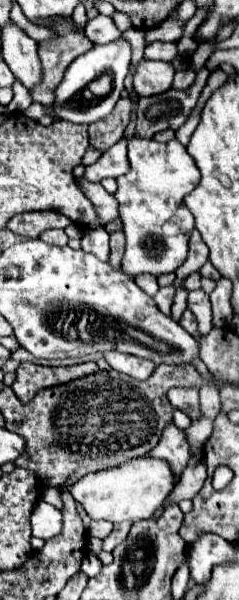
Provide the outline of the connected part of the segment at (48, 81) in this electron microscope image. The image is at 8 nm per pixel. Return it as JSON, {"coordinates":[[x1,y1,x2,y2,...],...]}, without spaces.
{"coordinates":[[56,16,48,28,56,34,50,40,38,44,38,56,42,62,42,80,30,90,34,102,52,104,56,84,60,84,64,70,80,54,86,54,92,48,92,42,86,38,86,32,74,26,72,18]]}

